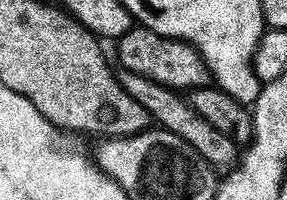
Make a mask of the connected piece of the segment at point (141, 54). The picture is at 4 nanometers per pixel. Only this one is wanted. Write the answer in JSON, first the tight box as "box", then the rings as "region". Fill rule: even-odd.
{"box":[116,24,211,92],"region":[[[136,24],[116,40],[116,46],[117,65],[122,70],[136,72],[136,76],[148,76],[148,80],[156,80],[156,84],[164,84],[170,90],[189,92],[211,85],[210,69],[190,42],[181,42],[178,38],[169,38]]]}

